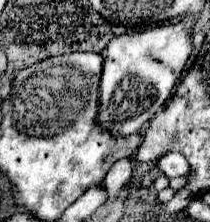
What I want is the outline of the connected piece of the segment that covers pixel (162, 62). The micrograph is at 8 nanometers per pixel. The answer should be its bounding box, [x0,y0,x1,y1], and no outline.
[99,24,191,136]

